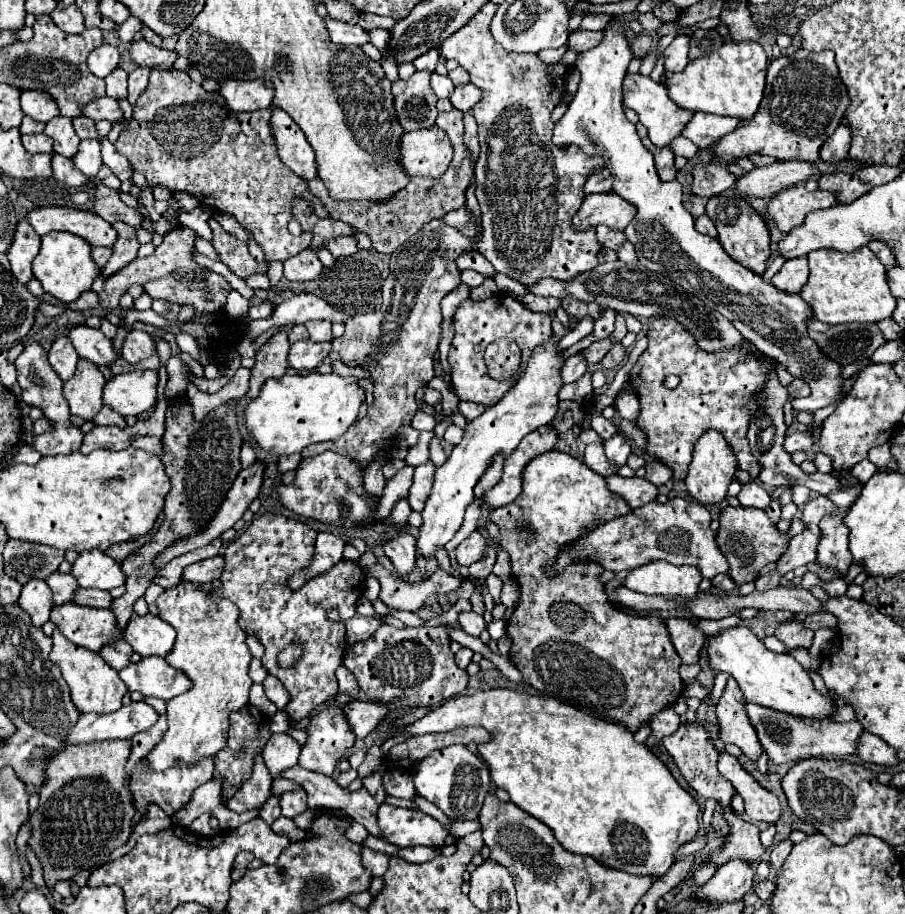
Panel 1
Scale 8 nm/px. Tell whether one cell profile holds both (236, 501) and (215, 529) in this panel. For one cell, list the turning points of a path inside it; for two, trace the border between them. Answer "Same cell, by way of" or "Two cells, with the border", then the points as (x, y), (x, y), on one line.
Same cell, by way of (224, 514)

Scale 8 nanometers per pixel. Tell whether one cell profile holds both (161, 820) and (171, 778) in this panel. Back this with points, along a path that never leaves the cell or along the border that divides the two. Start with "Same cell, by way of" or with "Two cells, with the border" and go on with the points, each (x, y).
Two cells, with the border (131, 830), (147, 816), (149, 804), (154, 804), (157, 808), (164, 811), (166, 815), (171, 816)

